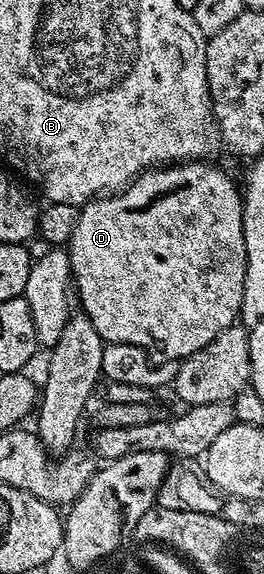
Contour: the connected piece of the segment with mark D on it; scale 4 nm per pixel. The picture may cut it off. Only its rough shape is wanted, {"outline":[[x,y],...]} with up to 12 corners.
{"outline":[[154,167],[77,212],[106,343],[183,360],[238,322],[242,192]]}

